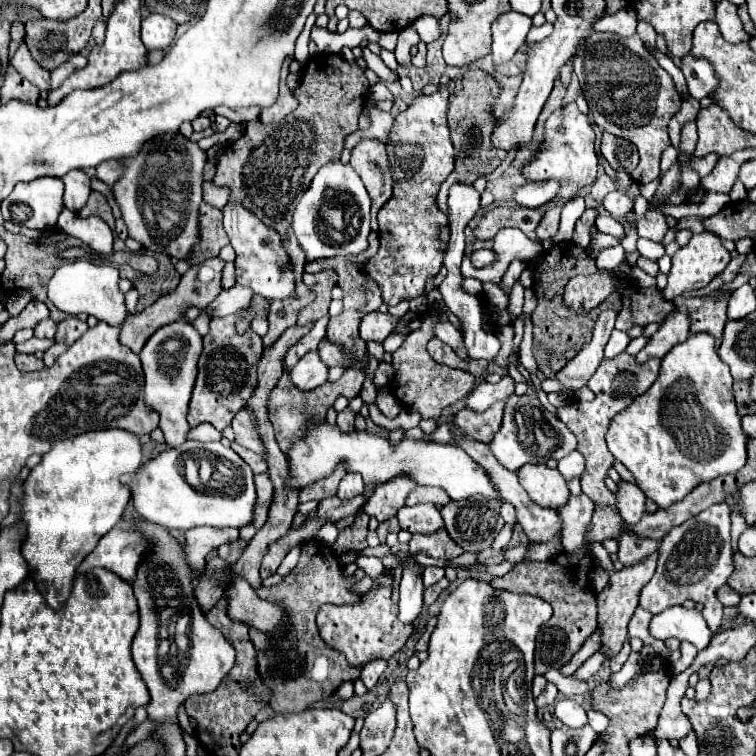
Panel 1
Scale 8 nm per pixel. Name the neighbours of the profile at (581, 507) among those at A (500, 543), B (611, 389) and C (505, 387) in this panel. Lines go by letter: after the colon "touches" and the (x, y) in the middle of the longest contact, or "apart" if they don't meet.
A: apart
B: touches (589, 498)
C: apart

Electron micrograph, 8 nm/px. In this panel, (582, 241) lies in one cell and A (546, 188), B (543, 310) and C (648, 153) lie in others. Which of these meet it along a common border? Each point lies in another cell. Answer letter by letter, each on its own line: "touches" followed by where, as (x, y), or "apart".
A: apart
B: touches (578, 246)
C: apart

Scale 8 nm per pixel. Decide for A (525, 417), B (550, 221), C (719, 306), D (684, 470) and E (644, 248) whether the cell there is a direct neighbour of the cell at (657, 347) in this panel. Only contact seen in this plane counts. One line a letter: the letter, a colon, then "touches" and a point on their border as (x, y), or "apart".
A: apart
B: apart
C: touches (688, 317)
D: touches (675, 345)
E: apart

